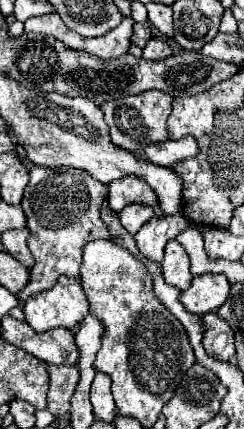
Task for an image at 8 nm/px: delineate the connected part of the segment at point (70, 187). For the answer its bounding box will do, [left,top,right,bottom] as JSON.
[16,166,110,308]

